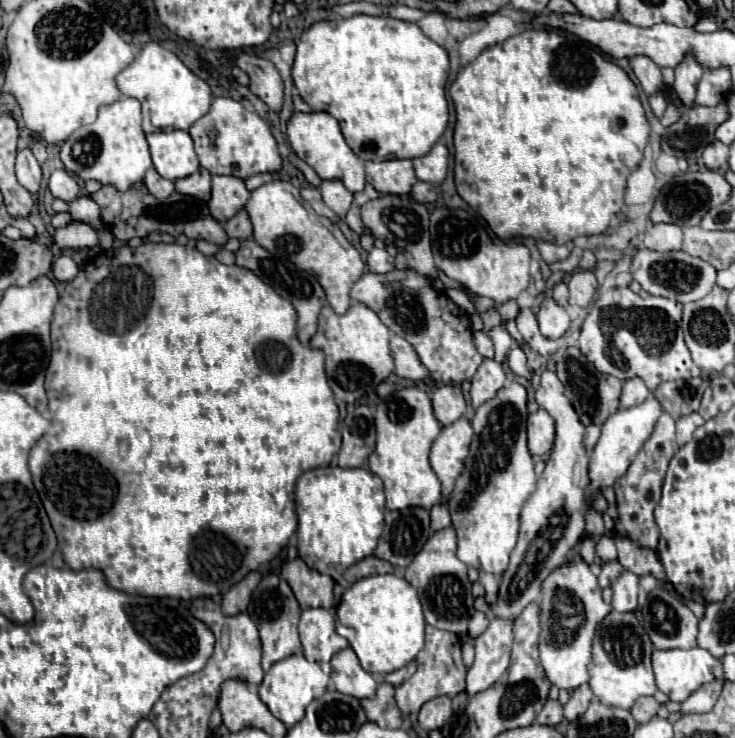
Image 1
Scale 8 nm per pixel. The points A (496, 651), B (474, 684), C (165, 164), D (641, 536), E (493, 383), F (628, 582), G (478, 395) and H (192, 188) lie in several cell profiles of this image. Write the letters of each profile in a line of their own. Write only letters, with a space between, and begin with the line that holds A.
A B
C
D
E G
F
H

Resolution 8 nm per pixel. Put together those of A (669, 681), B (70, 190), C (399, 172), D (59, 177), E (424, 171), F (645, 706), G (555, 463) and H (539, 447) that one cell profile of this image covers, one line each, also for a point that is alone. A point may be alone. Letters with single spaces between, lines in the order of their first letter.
A
B D
C
E
F
G
H

